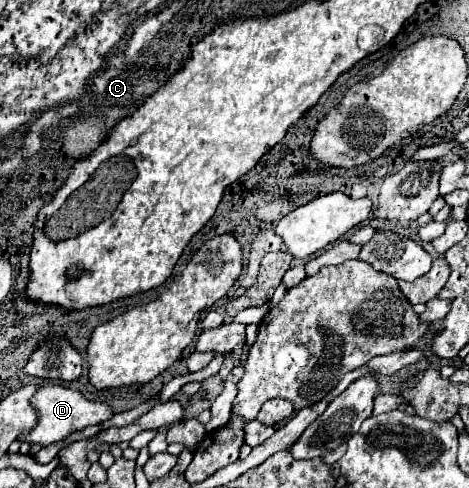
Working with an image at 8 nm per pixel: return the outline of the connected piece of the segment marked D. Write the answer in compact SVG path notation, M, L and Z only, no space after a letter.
M54 383L38 387L36 395L32 395L32 409L36 409L38 423L36 423L34 429L20 435L20 441L26 441L30 445L42 445L42 447L46 447L50 443L56 443L56 441L62 441L70 433L80 431L84 427L100 425L102 421L112 417L112 407L110 405L88 401L88 399L82 397L80 391L64 387L64 385L54 385Z

